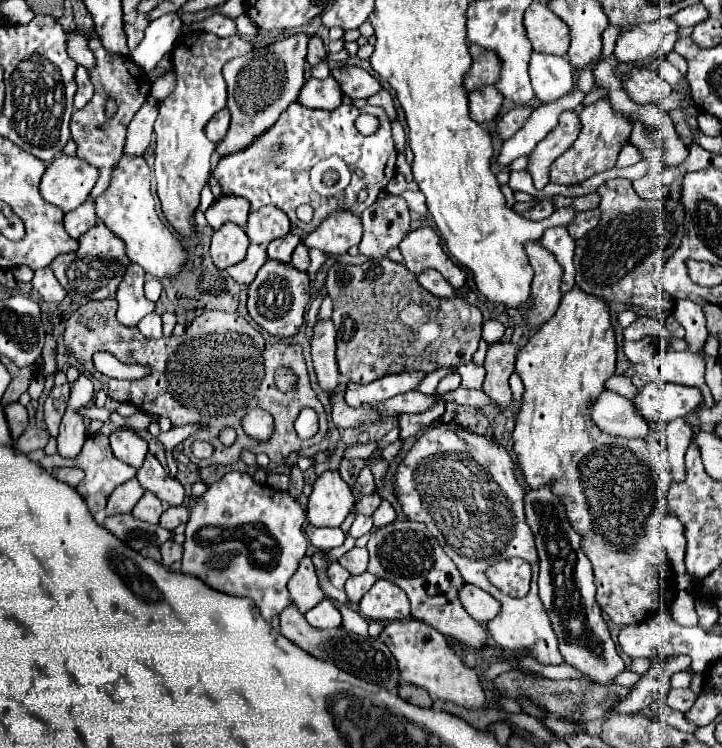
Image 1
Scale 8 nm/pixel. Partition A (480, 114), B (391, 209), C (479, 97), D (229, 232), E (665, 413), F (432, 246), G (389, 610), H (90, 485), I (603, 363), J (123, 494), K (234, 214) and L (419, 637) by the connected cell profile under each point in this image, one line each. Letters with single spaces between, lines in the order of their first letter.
A C
B
D
E
F
G
H
I
J
K
L

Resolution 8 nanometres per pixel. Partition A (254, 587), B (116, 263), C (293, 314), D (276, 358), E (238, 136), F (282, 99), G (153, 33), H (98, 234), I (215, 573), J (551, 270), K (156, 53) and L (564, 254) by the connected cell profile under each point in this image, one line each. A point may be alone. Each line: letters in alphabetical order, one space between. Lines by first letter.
A I
B H
C
D
E F
G K
J
L

